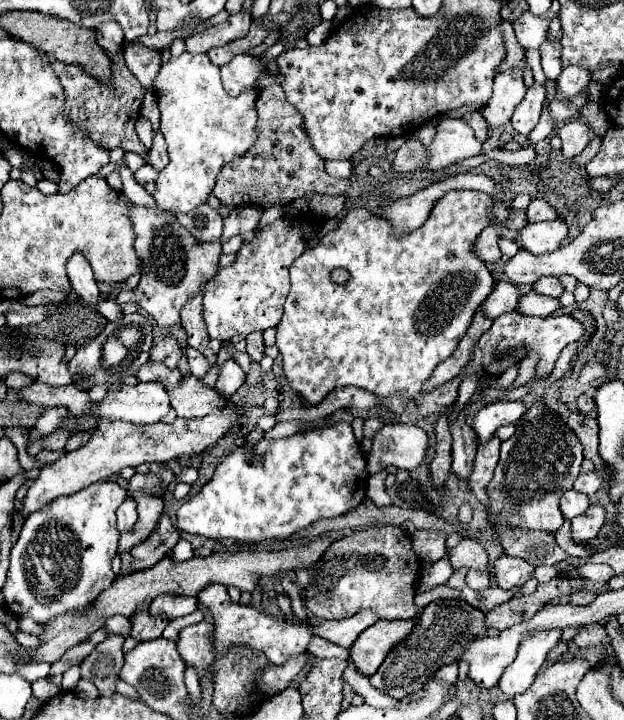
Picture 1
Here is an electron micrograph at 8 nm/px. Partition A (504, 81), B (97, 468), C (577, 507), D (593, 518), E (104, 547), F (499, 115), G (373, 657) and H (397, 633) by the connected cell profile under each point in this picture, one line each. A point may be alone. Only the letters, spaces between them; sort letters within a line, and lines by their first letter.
A F
B
C
D
E
G H

